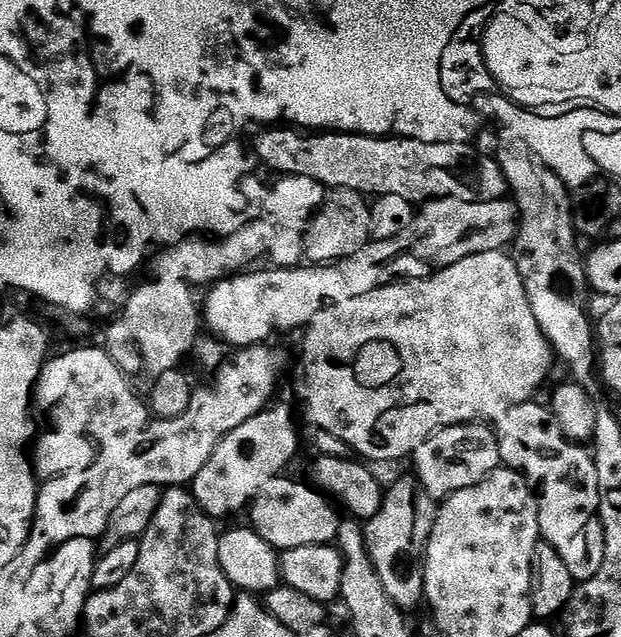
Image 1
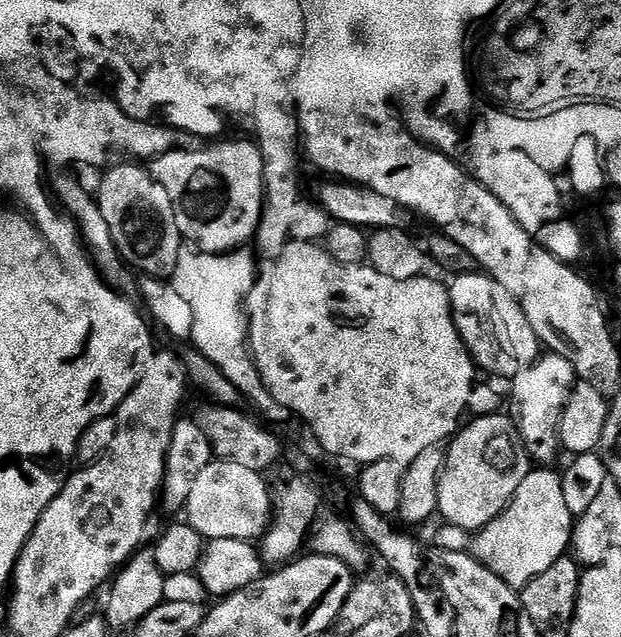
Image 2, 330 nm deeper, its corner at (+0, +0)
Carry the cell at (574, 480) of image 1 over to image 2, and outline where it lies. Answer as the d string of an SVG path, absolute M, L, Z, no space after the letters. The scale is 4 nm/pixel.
M555 354L541 355L529 368L522 369L511 377L512 409L510 415L516 423L518 434L528 447L528 455L537 465L552 466L562 453L560 442L560 423L564 408L572 396L572 390L578 383L574 366L566 358Z

